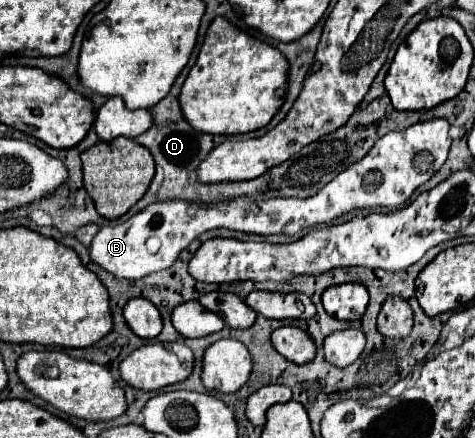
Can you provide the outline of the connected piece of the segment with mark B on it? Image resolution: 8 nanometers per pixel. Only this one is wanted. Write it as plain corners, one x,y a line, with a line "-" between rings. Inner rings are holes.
434,118
414,124
402,132
388,132
360,162
340,172
316,196
310,198
272,198
264,202
236,198
210,208
182,200
150,204
146,210
134,214
130,220
118,226
102,226
90,244
90,258
118,278
138,280
172,266
178,254
206,230
230,228
260,236
294,236
302,228
330,224
352,210
402,206
412,192
428,182
446,162
452,142
448,128
450,124
444,118

